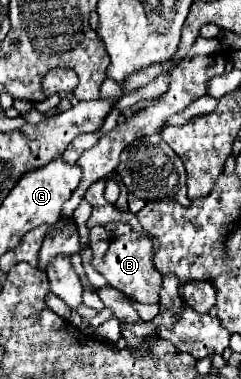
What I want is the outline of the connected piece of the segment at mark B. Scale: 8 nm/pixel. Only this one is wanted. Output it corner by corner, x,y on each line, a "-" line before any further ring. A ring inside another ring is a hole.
134,231
128,235
116,237
110,243
106,255
102,259
92,259
92,265
100,275
104,275
104,279
108,281
110,287
122,291
130,299
144,303
144,305
152,305
152,303
160,301
158,293
160,293
160,285
162,285
162,275
158,273
158,269
154,269
154,263
152,263
150,237
144,237
144,235
134,233

